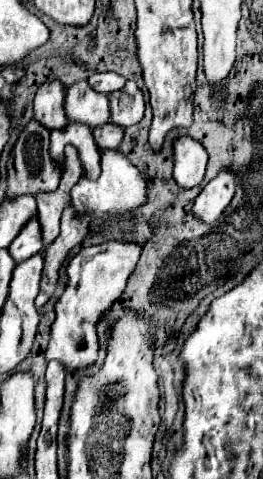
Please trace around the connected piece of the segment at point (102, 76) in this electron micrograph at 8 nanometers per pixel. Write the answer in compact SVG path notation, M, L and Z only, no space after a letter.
M95 72L89 76L89 84L95 88L95 90L101 90L105 94L111 94L113 90L121 88L121 84L125 84L125 76L117 74L117 72Z

